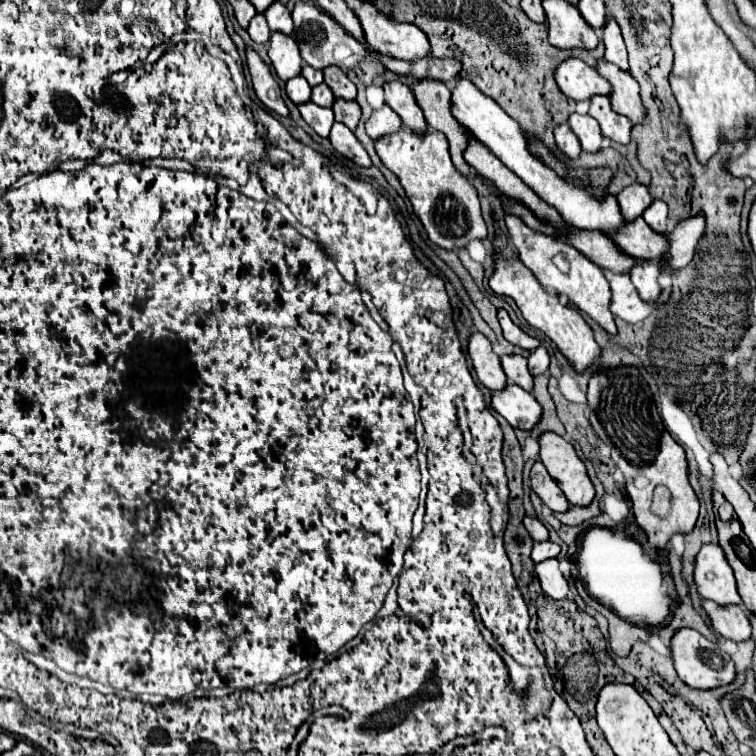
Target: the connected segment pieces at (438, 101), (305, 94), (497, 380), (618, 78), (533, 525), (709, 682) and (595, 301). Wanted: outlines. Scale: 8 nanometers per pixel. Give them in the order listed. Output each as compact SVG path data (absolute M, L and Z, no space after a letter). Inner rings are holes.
M415 81L413 93L425 113L427 125L447 137L455 169L459 169L463 177L473 177L475 171L467 165L467 161L463 161L463 145L467 145L467 137L475 135L455 121L455 115L451 113L451 91L441 81Z
M303 75L293 77L291 81L287 81L285 91L287 91L289 99L291 99L295 105L305 103L305 101L309 101L309 97L311 97L311 85L307 83L307 79L305 79Z
M481 333L469 335L469 355L479 381L487 389L503 389L507 385L507 377L501 369L499 357L493 353L491 341L485 335Z
M603 59L597 61L595 69L597 69L599 75L603 75L613 85L613 91L609 95L613 111L619 113L619 115L629 117L631 123L641 123L643 117L645 117L645 109L641 105L639 85L631 77L631 73L621 71L617 65L611 65L611 63L603 61Z
M525 517L523 519L523 525L525 525L525 529L529 531L529 535L531 535L531 539L533 541L547 541L549 539L549 533L547 533L547 527L537 519L537 517Z
M695 629L675 631L675 635L671 637L669 651L671 651L673 667L679 675L679 679L689 687L711 689L711 687L717 687L717 685L725 685L725 683L733 681L733 677L735 677L735 665L733 665L731 657Z
M507 213L505 215L505 223L507 223L507 229L509 229L509 237L515 243L523 265L537 277L537 281L547 291L553 291L557 295L565 295L573 305L577 305L579 311L587 313L609 335L615 335L617 333L617 327L615 327L613 315L609 311L611 287L609 287L609 281L605 279L603 271L597 265L593 265L585 255L581 255L579 251L575 251L571 245L567 245L563 241L555 241L553 237L547 237L543 233L537 233L533 229L529 229L515 215L509 215Z

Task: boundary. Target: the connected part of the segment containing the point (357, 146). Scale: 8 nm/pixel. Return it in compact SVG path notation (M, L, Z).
M339 121L333 123L331 133L329 133L329 141L331 141L331 145L337 153L345 155L347 159L355 161L357 165L361 165L361 167L371 167L373 165L367 151L363 149L363 145L353 135L353 131L347 129L345 125L339 125Z

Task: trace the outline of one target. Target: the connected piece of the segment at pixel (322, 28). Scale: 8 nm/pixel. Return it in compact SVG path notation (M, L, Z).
M309 1L295 3L291 17L295 21L295 29L291 35L299 45L301 57L307 65L311 65L315 69L325 69L329 65L337 65L339 69L349 71L349 69L355 69L367 55L373 53L371 49L367 49L367 45L361 45L357 39L353 39L329 13L321 11L319 7L315 7Z

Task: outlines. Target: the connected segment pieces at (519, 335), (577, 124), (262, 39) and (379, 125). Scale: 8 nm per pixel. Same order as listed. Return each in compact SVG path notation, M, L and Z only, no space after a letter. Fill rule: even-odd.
M499 309L497 317L499 317L501 329L503 329L503 337L505 337L509 343L513 343L513 345L517 345L517 347L523 347L523 349L529 349L529 351L533 351L533 349L539 347L539 341L537 341L535 337L529 337L527 333L523 333L523 331L511 321L511 317L509 317L509 313L507 313L505 309Z
M573 113L569 117L569 127L571 131L577 133L577 139L581 141L583 151L587 153L597 153L601 149L601 129L599 123L591 115L579 115Z
M257 13L253 19L251 19L251 25L247 27L247 33L249 37L255 41L255 43L267 43L269 37L271 37L271 31L267 27L267 21L265 21L265 15L263 13Z
M385 105L383 109L379 109L379 111L375 111L371 115L371 119L365 123L365 129L367 129L367 135L373 141L377 141L383 135L389 135L389 133L399 131L401 129L401 119L399 119L399 115L393 113L391 107Z

